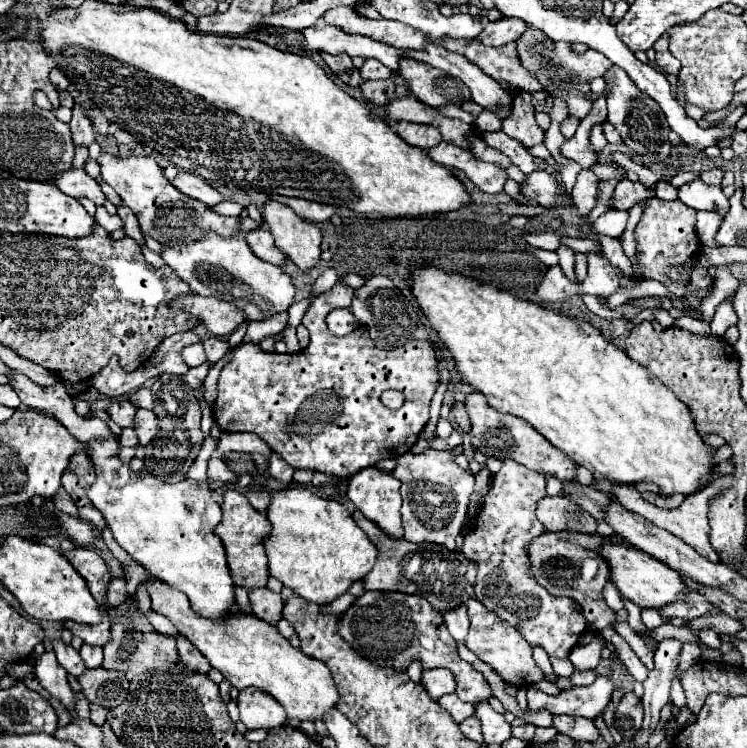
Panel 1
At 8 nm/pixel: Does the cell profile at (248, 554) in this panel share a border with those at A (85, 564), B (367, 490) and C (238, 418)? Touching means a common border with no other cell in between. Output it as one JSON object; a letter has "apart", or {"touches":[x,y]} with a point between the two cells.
{"A":"apart","B":"apart","C":"apart"}

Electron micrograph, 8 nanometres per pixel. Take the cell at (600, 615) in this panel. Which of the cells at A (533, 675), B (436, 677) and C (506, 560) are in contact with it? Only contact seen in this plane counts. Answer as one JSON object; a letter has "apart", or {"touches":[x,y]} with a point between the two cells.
{"A":"apart","B":"apart","C":{"touches":[535,575]}}

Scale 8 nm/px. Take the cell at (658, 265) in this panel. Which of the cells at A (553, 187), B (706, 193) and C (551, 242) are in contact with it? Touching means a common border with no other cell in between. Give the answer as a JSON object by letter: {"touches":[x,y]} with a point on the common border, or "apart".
{"A":"apart","B":{"touches":[686,205]},"C":"apart"}

